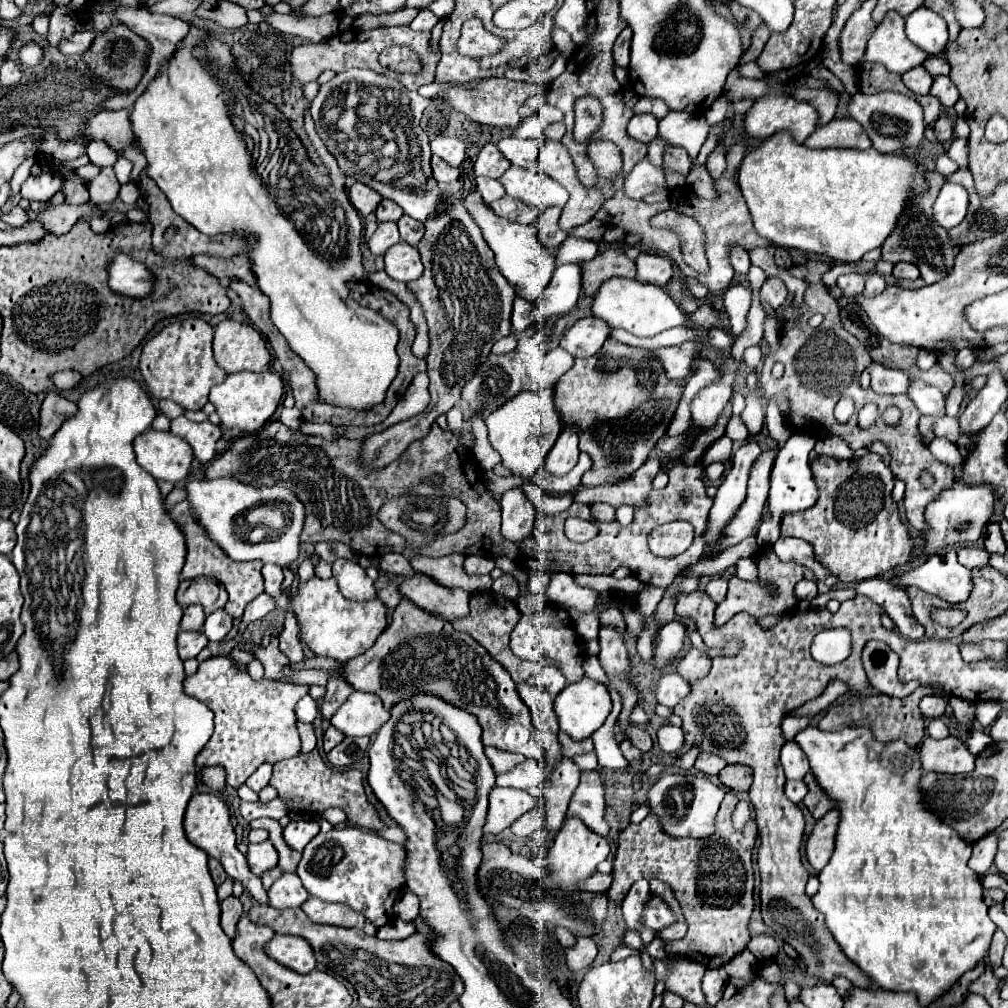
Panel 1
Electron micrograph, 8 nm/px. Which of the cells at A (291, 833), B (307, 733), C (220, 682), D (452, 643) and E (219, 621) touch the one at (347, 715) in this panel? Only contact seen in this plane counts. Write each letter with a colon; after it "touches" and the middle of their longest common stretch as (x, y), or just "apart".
A: apart
B: apart
C: apart
D: touches (377, 695)
E: apart

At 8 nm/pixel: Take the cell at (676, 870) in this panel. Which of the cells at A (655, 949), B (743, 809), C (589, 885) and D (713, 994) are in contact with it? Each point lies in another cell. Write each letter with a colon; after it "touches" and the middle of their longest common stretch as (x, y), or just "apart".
A: touches (665, 950)
B: touches (732, 819)
C: touches (611, 883)
D: touches (714, 967)

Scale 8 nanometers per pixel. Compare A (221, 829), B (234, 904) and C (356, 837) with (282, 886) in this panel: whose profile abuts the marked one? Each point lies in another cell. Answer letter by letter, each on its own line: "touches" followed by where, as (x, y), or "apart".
A: touches (267, 897)
B: apart
C: touches (302, 883)

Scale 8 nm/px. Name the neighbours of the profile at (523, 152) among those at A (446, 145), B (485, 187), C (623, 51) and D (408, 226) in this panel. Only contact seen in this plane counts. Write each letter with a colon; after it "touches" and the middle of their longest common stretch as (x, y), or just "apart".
A: apart
B: apart
C: apart
D: apart

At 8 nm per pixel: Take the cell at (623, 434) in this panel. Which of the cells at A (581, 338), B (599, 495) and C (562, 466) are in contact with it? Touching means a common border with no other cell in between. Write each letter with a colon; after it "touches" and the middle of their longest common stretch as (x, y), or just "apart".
A: touches (595, 352)
B: touches (620, 479)
C: touches (577, 435)

